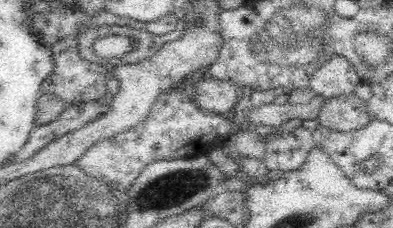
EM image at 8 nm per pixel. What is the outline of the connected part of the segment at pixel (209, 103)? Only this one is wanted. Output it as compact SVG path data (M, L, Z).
M202 79L195 83L197 105L206 112L230 116L243 87L232 80Z

